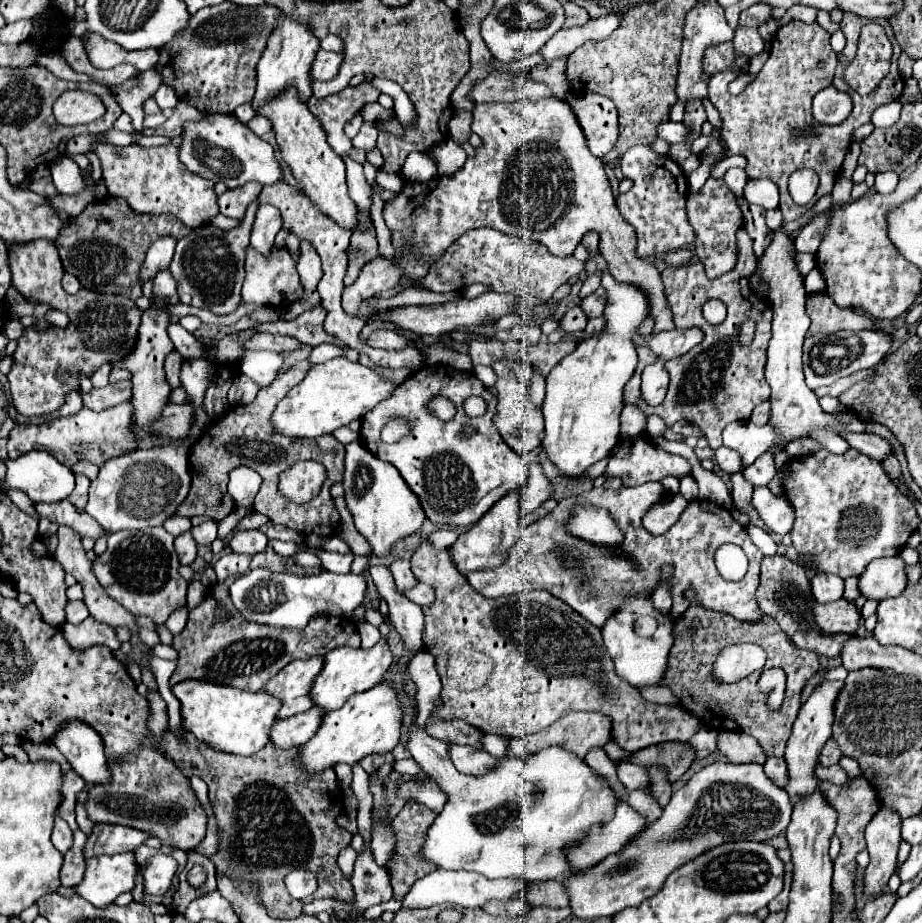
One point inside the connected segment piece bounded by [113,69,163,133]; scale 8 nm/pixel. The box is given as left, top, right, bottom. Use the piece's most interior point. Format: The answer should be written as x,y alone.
131,95

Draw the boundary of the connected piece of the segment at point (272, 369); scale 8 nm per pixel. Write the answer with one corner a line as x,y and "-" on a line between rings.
247,351
241,357
239,371
251,377
259,387
267,387
281,371
281,355
271,351

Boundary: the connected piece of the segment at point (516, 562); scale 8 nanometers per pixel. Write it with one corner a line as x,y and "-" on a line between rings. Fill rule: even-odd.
653,481
639,487
623,487
617,493
603,487
591,489
587,491
589,499
579,499
577,495
561,499
551,513
525,527
521,539
507,551
507,559
501,567
491,571
471,571
467,581
483,597
503,597
519,591
545,589
557,599
565,601
597,629
603,629
605,621
621,607
623,599
629,595
649,597
663,581
663,567
671,565
673,575
667,579
667,583
673,597
673,617
679,617
689,609
691,601
685,597
685,591
693,589
695,601
705,609
731,613
743,621
757,621
761,611
755,601
755,589
763,553
751,543
745,527
733,519
731,511
719,505
713,505
713,521
707,521
707,511
697,501
691,501
681,513
679,521
665,535
651,535
641,521
655,503
663,501
663,493
663,485
-
577,503
589,503
593,507
607,509
619,525
623,541
617,547
595,547
595,543
585,543
585,539
571,535
567,531
567,521
571,517
571,507
-
723,543
739,545
749,557
749,569
741,581
725,581
715,569
713,553

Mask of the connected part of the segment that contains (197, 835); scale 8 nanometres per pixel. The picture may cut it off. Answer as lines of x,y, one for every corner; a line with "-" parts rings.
157,689
147,691
149,701
149,719
147,719
147,737
143,743
121,757
119,761
107,761
111,779
109,783
101,783
97,787
89,787
85,809
93,823
107,825
127,825
141,831
149,831
155,837
171,843
177,849
195,849
205,837
205,811
191,789
189,779
181,773
181,769
161,751
161,739
169,729
167,703
163,701

